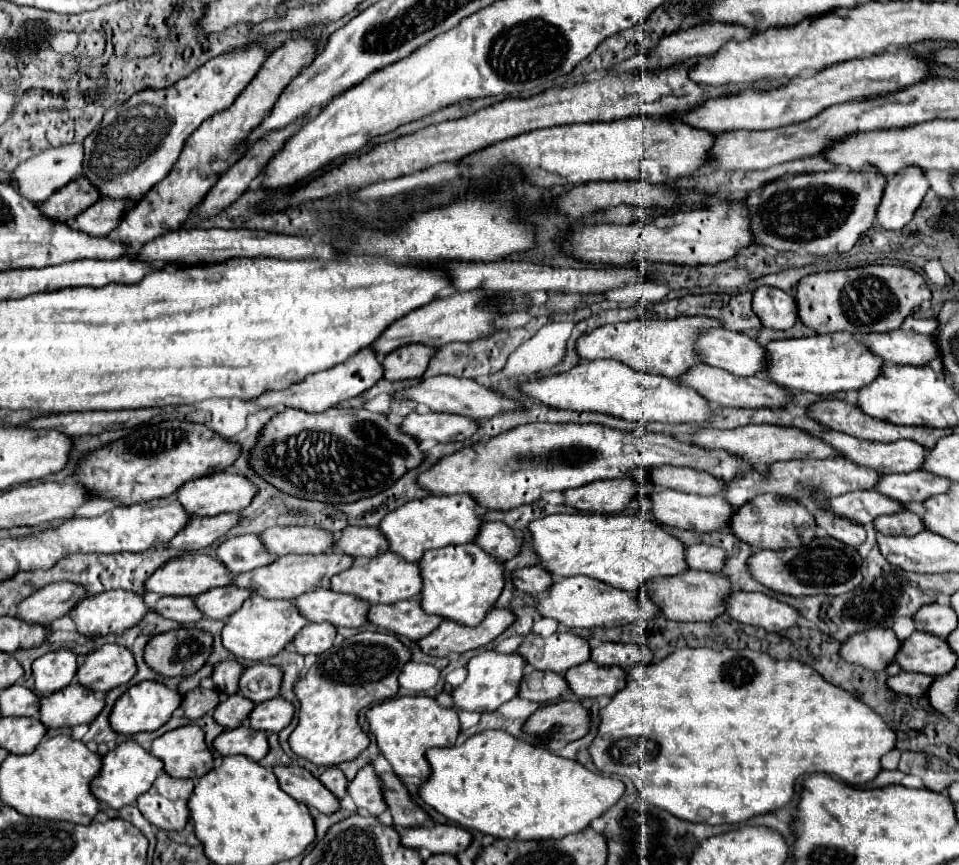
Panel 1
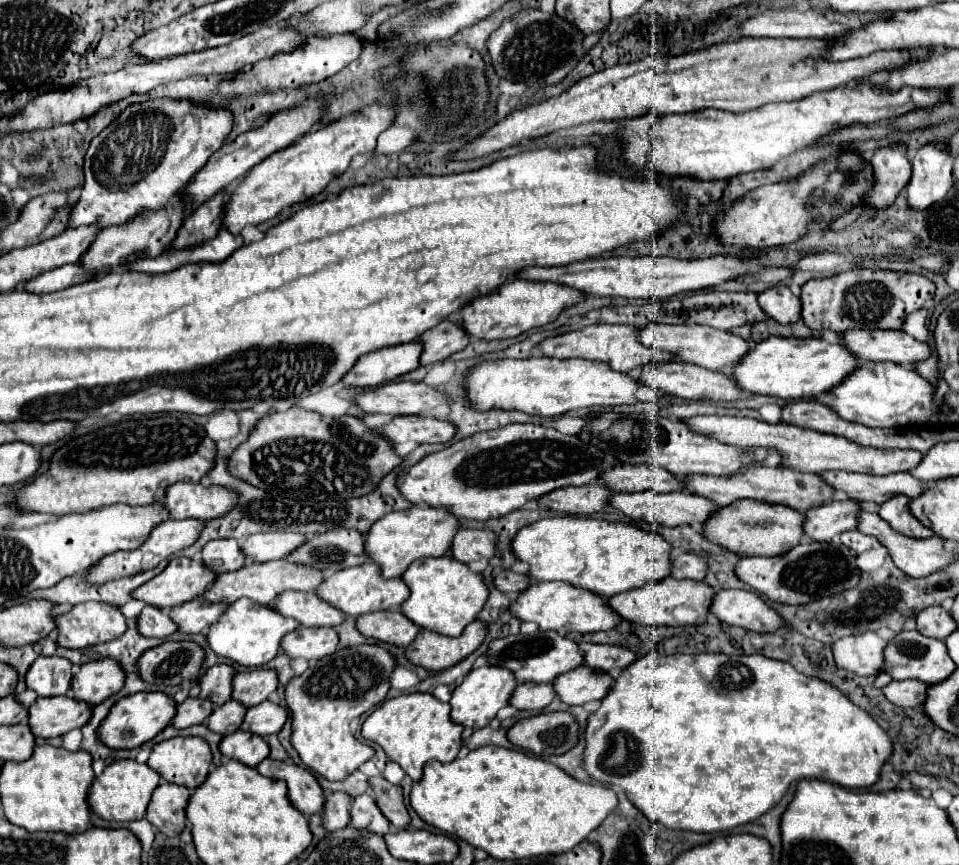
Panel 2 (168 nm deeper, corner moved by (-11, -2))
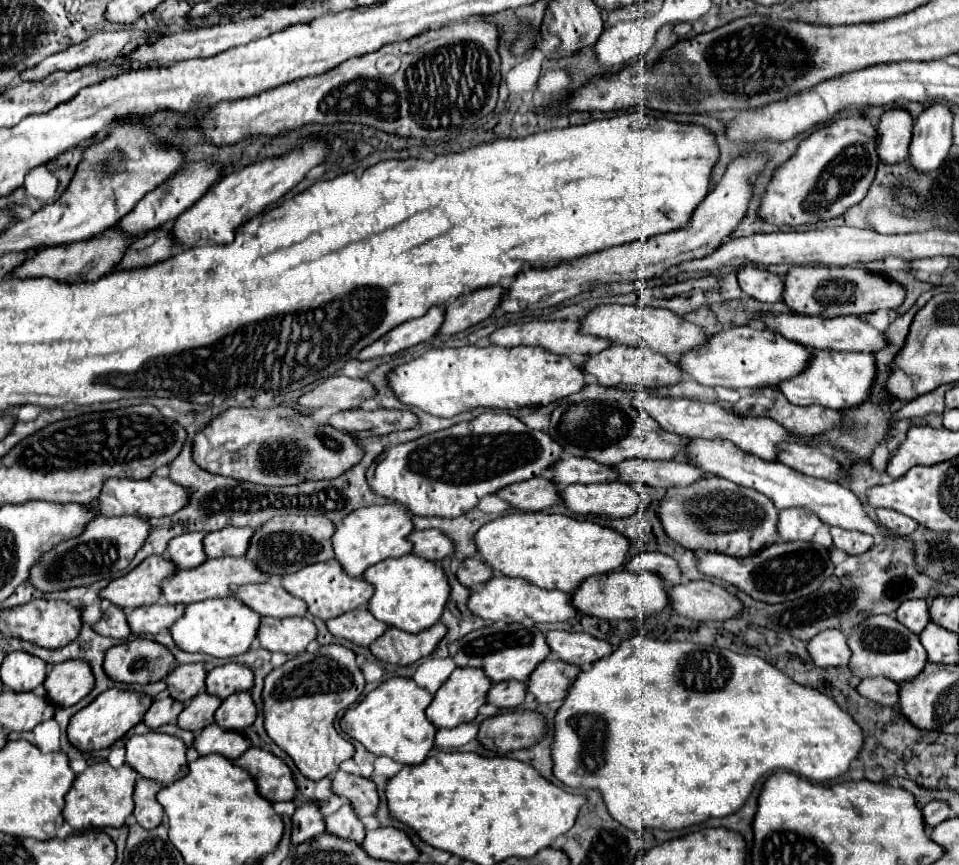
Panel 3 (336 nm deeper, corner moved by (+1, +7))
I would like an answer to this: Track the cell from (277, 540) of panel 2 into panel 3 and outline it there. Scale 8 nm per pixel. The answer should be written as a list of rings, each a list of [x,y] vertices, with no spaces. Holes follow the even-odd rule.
[[[226,527],[204,537],[206,559],[214,557],[242,557],[248,549],[248,541],[254,529],[250,527]]]

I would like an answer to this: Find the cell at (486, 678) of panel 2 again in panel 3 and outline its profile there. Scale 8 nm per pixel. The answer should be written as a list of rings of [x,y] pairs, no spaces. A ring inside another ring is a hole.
[[[454,669],[448,681],[436,691],[432,703],[426,709],[428,719],[438,727],[438,729],[452,729],[462,723],[470,723],[476,715],[478,709],[486,703],[486,693],[490,689],[490,679],[484,675],[480,669]]]

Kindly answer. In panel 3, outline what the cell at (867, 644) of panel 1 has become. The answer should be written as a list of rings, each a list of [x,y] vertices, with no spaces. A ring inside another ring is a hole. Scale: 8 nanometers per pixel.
[[[836,629],[822,631],[808,643],[808,653],[816,667],[840,667],[850,661],[850,647],[846,643],[846,635]]]

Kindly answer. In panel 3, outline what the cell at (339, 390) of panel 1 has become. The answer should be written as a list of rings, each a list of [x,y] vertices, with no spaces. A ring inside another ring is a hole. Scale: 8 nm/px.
[[[442,305],[432,307],[432,311],[428,311],[428,315],[420,317],[420,319],[412,319],[408,323],[400,323],[400,327],[394,327],[392,331],[388,331],[388,335],[380,337],[380,343],[372,343],[372,347],[364,347],[364,351],[360,351],[360,355],[358,355],[358,359],[394,355],[412,345],[428,341],[438,333],[442,323],[444,323],[444,307]]]

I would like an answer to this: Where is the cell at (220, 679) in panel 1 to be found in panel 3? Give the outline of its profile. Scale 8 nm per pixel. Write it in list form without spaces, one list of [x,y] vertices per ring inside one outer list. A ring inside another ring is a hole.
[[[202,663],[176,665],[174,671],[166,677],[166,689],[172,699],[186,703],[204,689],[204,679],[206,671]]]

